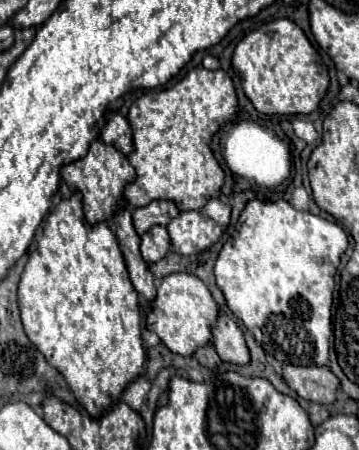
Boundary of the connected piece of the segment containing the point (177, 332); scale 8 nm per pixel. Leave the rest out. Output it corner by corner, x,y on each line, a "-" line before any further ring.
172,273
158,283
156,297
154,301
150,301
150,307
144,313
144,323
146,329
154,331
172,353
186,357
192,355
196,347
210,341
210,327
216,321
216,315
216,301
212,299
208,287
196,275

